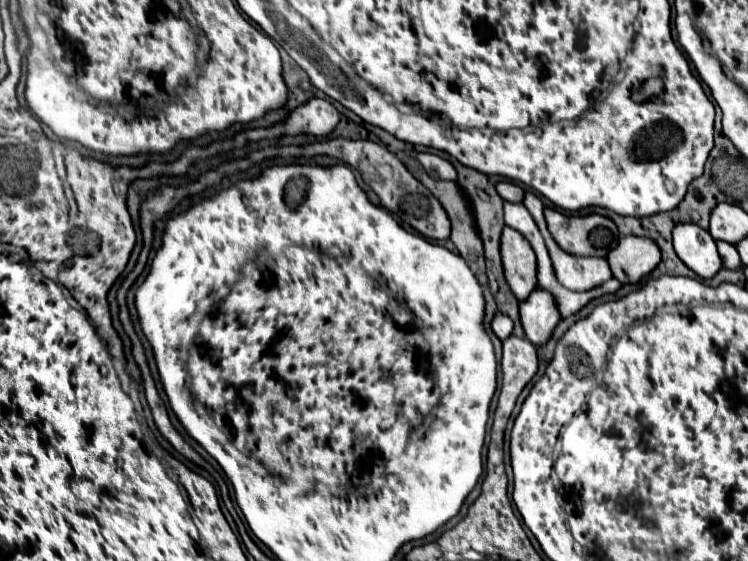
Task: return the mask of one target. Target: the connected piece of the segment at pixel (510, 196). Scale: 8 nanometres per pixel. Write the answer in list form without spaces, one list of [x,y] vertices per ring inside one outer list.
[[[499,182],[497,184],[497,192],[507,202],[521,202],[523,194],[525,194],[523,188],[517,186],[517,184],[513,184],[513,182]]]

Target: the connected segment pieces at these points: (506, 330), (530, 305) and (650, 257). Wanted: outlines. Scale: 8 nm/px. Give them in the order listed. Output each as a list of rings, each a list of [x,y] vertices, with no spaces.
[[[497,312],[497,314],[495,314],[495,318],[493,318],[493,322],[491,322],[491,330],[495,332],[495,336],[497,336],[499,340],[505,340],[505,338],[509,338],[509,336],[511,336],[513,322],[511,322],[511,318],[507,318],[505,314]]]
[[[535,288],[531,296],[519,304],[519,318],[521,318],[525,338],[533,346],[545,346],[557,322],[561,320],[553,296],[539,288]]]
[[[625,236],[619,246],[607,254],[613,278],[619,278],[621,284],[635,284],[645,274],[649,274],[661,260],[657,244],[641,236]]]

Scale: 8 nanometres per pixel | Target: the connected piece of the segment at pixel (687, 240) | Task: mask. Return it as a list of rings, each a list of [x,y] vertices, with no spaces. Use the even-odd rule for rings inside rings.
[[[677,224],[673,230],[677,256],[701,278],[713,278],[721,270],[721,256],[711,234],[697,224]]]

